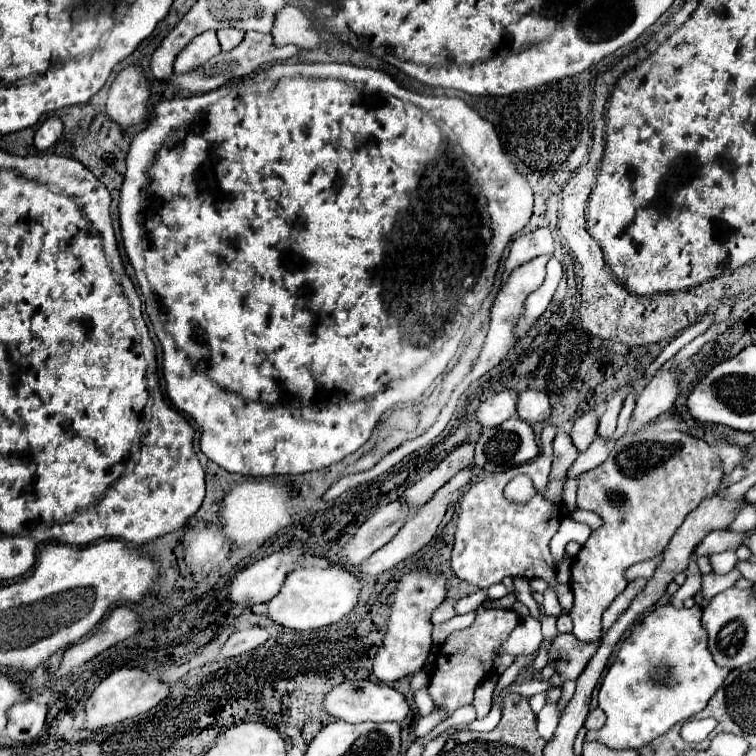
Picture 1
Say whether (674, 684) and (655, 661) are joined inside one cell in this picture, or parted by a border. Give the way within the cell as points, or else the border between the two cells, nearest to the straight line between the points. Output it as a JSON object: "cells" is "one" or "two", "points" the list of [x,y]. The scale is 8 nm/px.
{"cells":"one","points":[[662,672]]}

